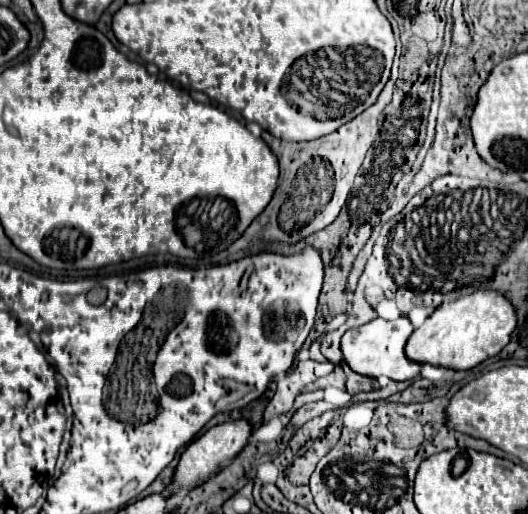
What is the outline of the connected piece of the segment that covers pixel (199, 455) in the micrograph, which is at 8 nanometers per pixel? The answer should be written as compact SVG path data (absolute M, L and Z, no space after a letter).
M233 419L233 421L225 421L225 423L219 423L211 429L207 429L201 437L193 439L185 447L185 451L181 453L181 459L175 467L175 473L171 477L171 483L167 485L167 489L163 493L169 493L169 497L177 497L183 487L201 485L203 479L211 477L221 467L221 463L237 457L245 449L249 437L251 437L251 423L247 419Z

